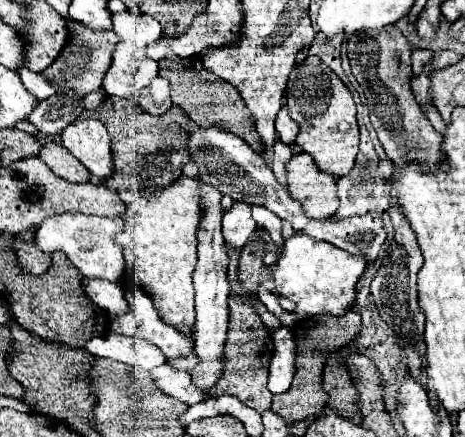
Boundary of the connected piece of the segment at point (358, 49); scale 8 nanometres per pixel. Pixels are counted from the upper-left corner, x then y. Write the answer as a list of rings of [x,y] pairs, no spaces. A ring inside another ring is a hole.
[[[396,26],[382,30],[362,30],[348,40],[348,58],[356,82],[362,86],[370,108],[370,120],[378,132],[378,140],[394,166],[402,162],[438,162],[442,158],[442,136],[422,114],[410,88],[410,54],[412,46]]]

